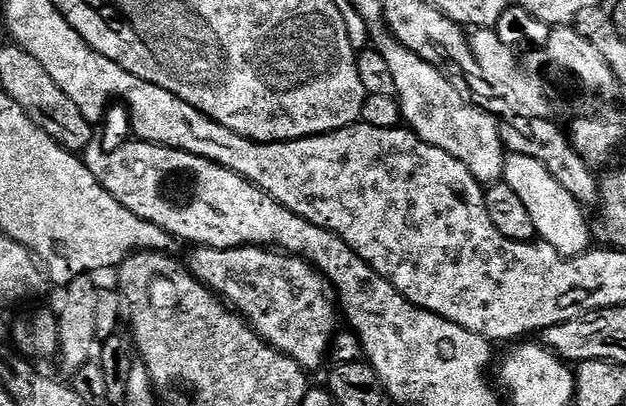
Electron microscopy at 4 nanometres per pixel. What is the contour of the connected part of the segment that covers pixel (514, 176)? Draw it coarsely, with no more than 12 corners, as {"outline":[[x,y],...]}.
{"outline":[[510,153],[504,184],[561,257],[591,248],[587,210],[544,163]]}

